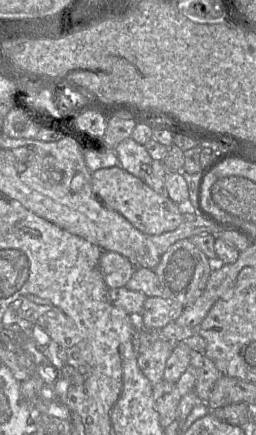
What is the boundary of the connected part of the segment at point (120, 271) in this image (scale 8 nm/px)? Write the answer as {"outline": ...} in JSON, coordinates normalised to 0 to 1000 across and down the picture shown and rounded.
{"outline":[[[402,577],[387,598],[391,623],[422,662],[484,660],[512,641],[531,611],[445,577]]]}

